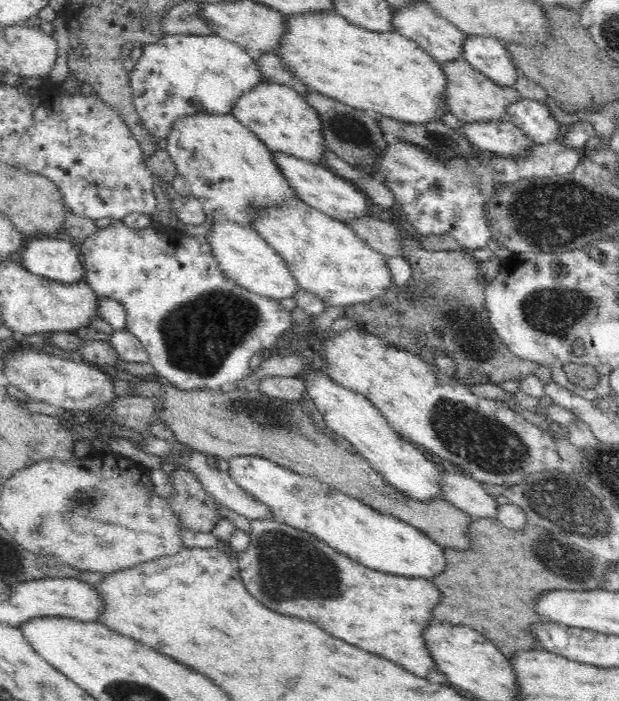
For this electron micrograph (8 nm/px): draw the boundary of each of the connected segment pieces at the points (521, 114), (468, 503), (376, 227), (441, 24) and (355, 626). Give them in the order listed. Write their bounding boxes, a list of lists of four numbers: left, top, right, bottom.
[[505,99,565,143],[441,466,502,518],[344,215,414,258],[393,1,467,63],[237,519,441,678]]

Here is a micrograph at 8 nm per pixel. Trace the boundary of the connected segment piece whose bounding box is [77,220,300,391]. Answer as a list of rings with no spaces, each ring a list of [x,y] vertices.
[[[113,220],[108,227],[94,231],[81,245],[77,246],[82,256],[83,265],[85,266],[84,279],[93,288],[98,298],[112,298],[126,307],[126,330],[135,337],[138,337],[142,346],[149,355],[149,362],[154,367],[156,377],[169,385],[173,385],[182,391],[192,391],[196,389],[221,390],[240,385],[241,381],[248,378],[253,370],[250,368],[252,356],[258,354],[268,354],[270,349],[276,344],[276,340],[292,326],[300,322],[293,320],[291,312],[284,309],[276,299],[254,294],[242,286],[236,284],[225,272],[219,267],[216,259],[211,253],[208,239],[204,235],[192,236],[183,231],[171,229],[158,229],[158,227],[148,226],[142,230],[132,230],[126,226],[123,221]]]

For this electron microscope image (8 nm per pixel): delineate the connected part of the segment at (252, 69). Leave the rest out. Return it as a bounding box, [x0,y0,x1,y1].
[129,33,263,139]

